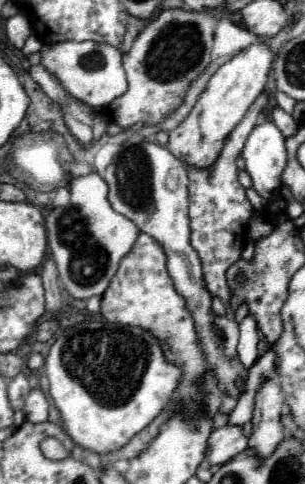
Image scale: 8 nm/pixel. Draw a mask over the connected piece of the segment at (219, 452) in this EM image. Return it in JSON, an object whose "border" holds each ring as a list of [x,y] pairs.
{"border":[[[225,425],[215,429],[207,441],[207,463],[209,465],[225,465],[241,451],[247,449],[247,437],[241,433],[241,427]]]}

